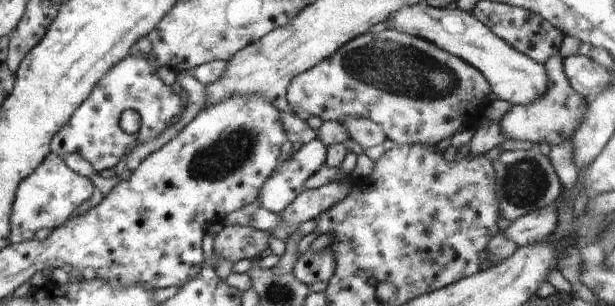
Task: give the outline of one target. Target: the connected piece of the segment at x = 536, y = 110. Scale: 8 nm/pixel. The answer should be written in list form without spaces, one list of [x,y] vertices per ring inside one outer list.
[[[560,53],[554,54],[552,58],[548,58],[546,64],[543,64],[546,74],[548,74],[548,90],[538,100],[528,102],[528,104],[512,105],[512,108],[499,120],[500,130],[502,130],[502,134],[506,138],[528,140],[535,146],[546,143],[551,148],[562,144],[562,142],[568,142],[573,138],[576,128],[584,120],[589,100],[584,98],[584,96],[580,96],[572,88],[568,77],[563,72],[562,59]]]

